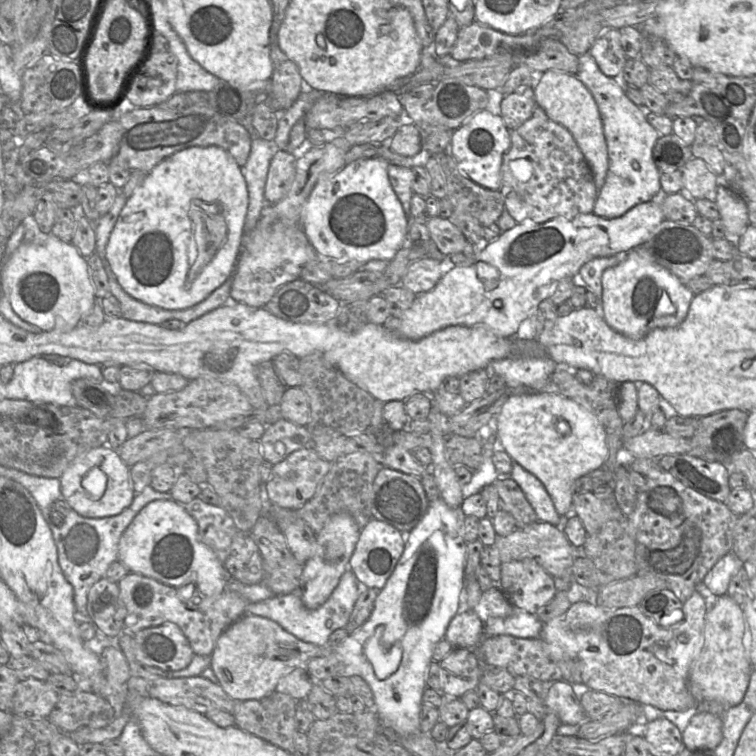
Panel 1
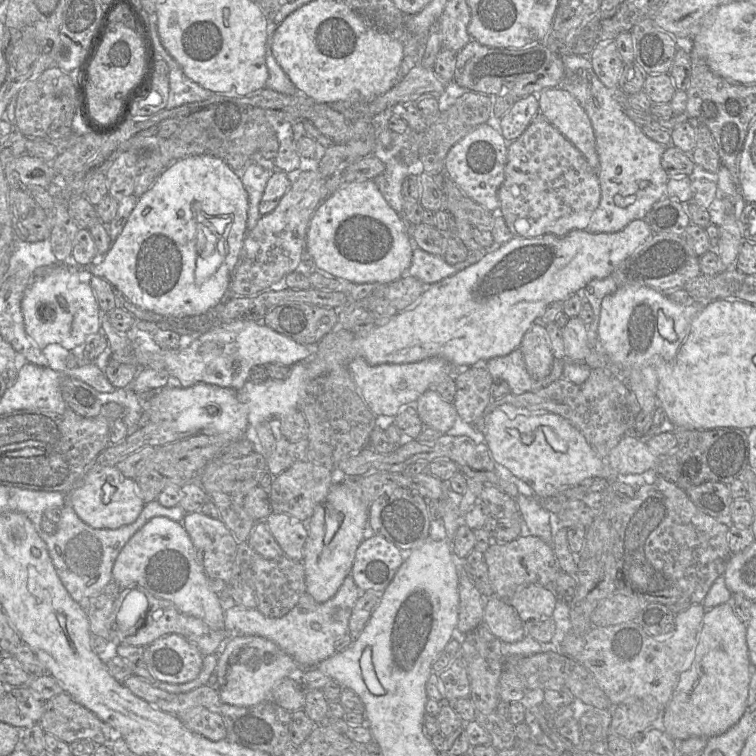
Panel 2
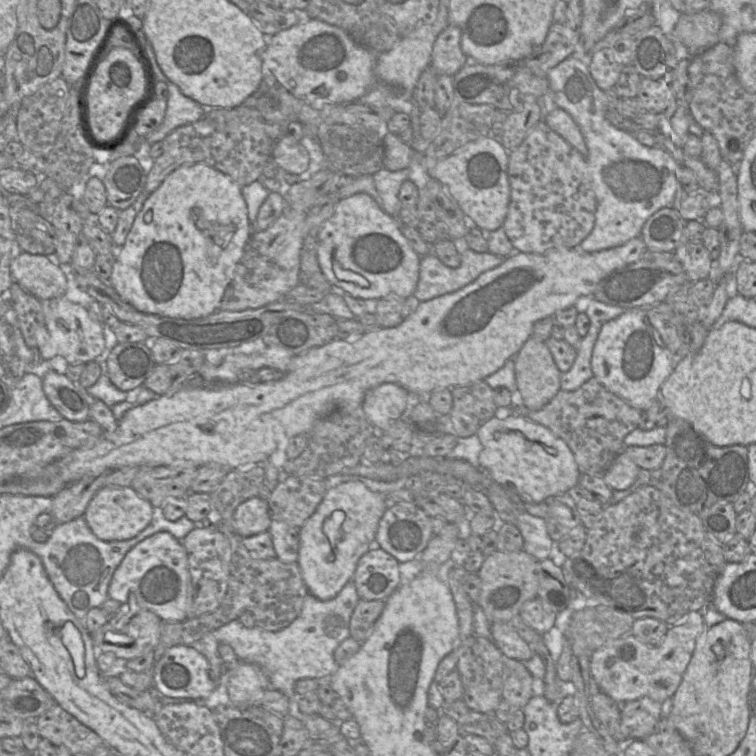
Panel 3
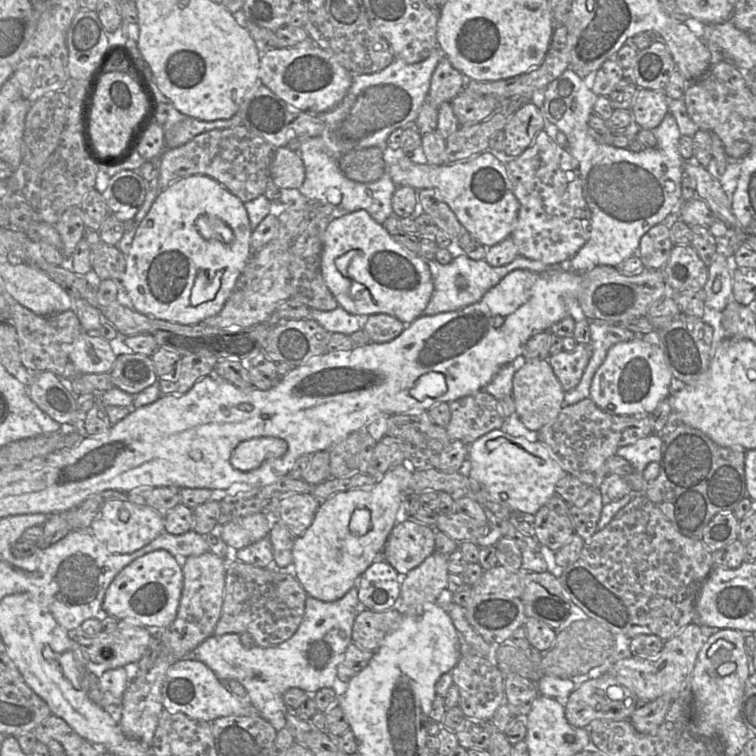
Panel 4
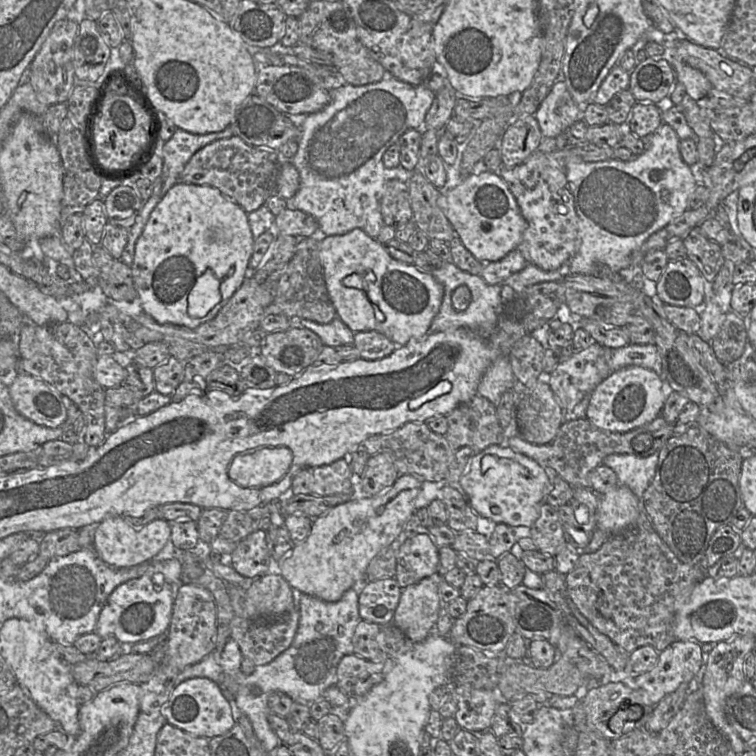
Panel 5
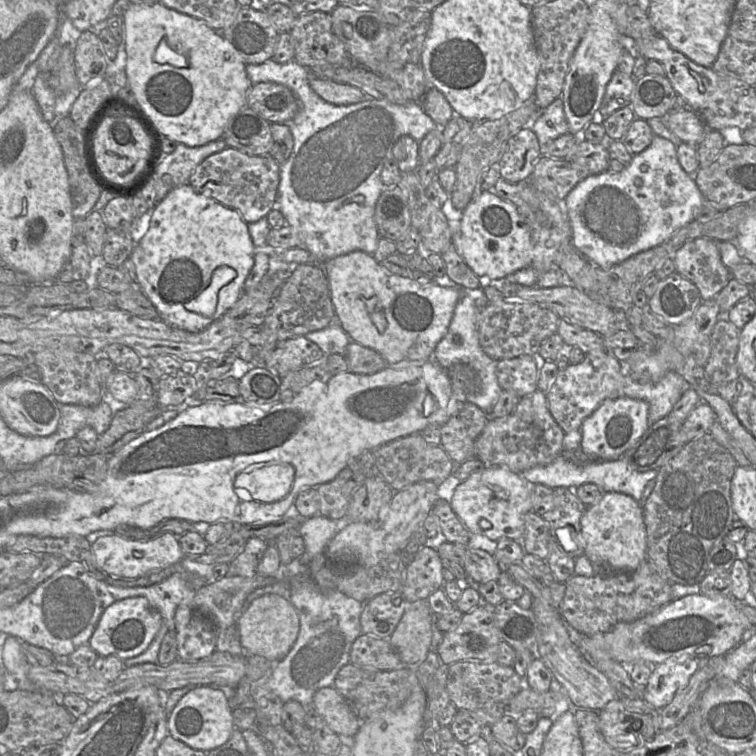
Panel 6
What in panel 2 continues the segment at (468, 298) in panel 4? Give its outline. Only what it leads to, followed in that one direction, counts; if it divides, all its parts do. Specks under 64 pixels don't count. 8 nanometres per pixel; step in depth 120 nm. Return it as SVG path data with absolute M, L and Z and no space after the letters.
M493 243L490 247L481 250L468 250L468 255L464 261L449 264L442 256L428 253L414 246L412 262L408 272L426 286L430 286L478 262L486 252L494 251L498 247L499 245Z

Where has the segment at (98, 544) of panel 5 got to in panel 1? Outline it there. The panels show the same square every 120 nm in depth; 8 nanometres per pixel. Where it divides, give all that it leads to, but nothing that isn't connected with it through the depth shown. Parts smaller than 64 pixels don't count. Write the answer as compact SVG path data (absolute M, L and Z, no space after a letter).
M108 445L78 454L59 478L62 499L78 514L88 518L114 516L127 508L135 496L129 467Z

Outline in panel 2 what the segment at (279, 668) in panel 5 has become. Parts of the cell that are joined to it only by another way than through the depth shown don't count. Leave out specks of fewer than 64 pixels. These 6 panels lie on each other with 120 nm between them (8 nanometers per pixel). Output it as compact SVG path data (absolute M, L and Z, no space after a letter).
M350 574L344 579L337 593L328 601L317 603L305 593L291 611L279 618L266 617L257 608L246 608L234 604L225 610L225 629L228 637L255 635L266 638L290 655L301 668L314 667L332 656L336 652L335 641L348 633L349 619L360 593L360 589Z

